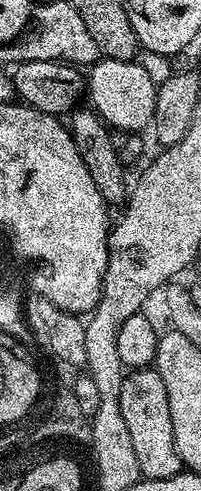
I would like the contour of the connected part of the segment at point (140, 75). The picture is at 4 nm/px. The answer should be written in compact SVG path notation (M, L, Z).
M101 58L91 65L86 80L86 92L92 101L91 107L109 129L129 134L139 133L153 123L156 114L156 89L158 85L150 82L150 74L136 60L109 60Z

